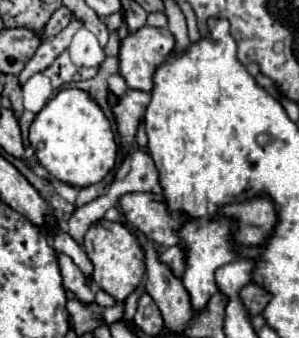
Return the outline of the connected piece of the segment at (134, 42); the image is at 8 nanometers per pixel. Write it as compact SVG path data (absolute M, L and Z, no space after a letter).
M144 25L120 41L120 75L130 89L152 91L152 73L174 49L174 35L168 29Z

